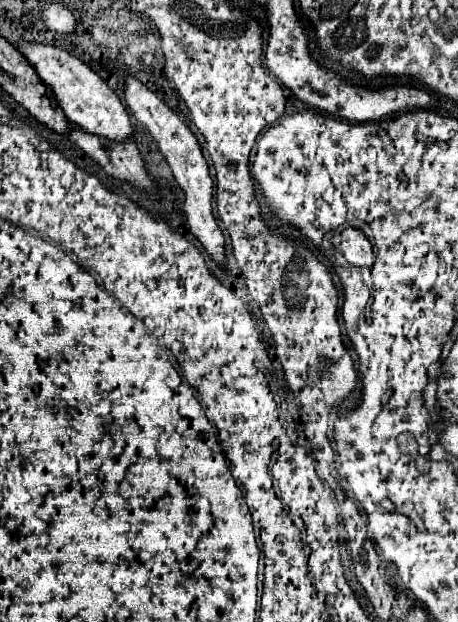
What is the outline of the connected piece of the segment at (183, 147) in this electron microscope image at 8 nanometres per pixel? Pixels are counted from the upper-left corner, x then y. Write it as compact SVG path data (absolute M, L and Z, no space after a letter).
M127 77L125 81L125 103L129 107L129 111L135 115L135 119L145 125L145 129L151 133L151 137L157 141L159 151L163 153L163 157L167 159L179 187L185 191L185 215L187 215L187 223L191 233L203 243L203 247L207 249L207 253L217 261L217 263L225 263L225 255L223 255L223 233L215 223L213 217L213 209L211 209L211 199L213 199L213 179L209 173L209 165L207 159L203 157L201 145L197 141L197 137L191 133L191 129L175 115L175 111L171 111L147 85L143 85L139 79L135 77Z

